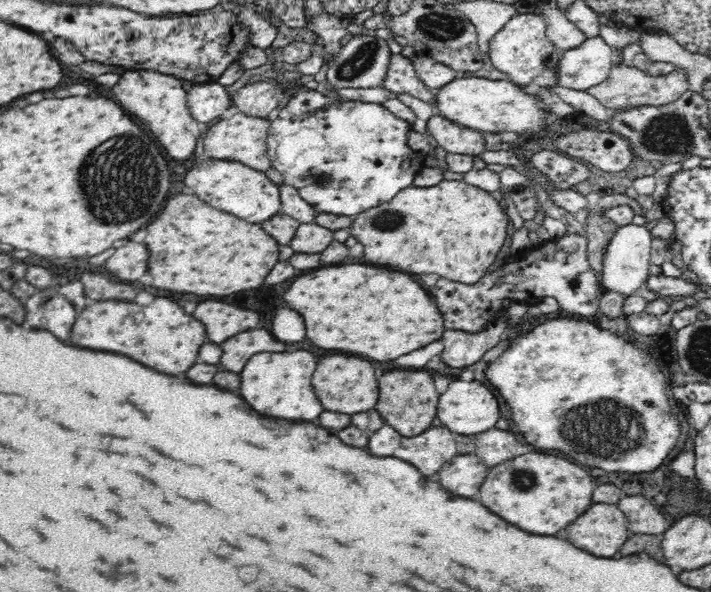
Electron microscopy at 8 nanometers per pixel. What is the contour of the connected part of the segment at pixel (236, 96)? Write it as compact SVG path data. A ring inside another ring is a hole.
M266 81L248 83L231 96L232 104L251 117L266 118L277 104L274 93L277 86Z

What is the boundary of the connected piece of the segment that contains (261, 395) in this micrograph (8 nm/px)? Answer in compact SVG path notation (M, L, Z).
M296 350L290 354L256 354L242 372L244 382L240 394L260 414L288 420L312 420L322 412L322 406L310 388L314 370L316 358L306 350Z

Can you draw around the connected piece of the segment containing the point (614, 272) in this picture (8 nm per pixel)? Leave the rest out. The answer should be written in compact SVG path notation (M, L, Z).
M636 224L619 226L608 241L600 274L601 286L608 291L620 293L625 298L635 295L636 291L648 281L651 265L651 240L650 231Z

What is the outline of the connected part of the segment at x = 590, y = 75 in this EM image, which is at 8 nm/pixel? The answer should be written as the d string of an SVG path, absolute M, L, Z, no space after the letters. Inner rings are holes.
M600 35L587 37L576 48L560 52L558 83L564 88L582 92L608 79L614 59L614 49Z

